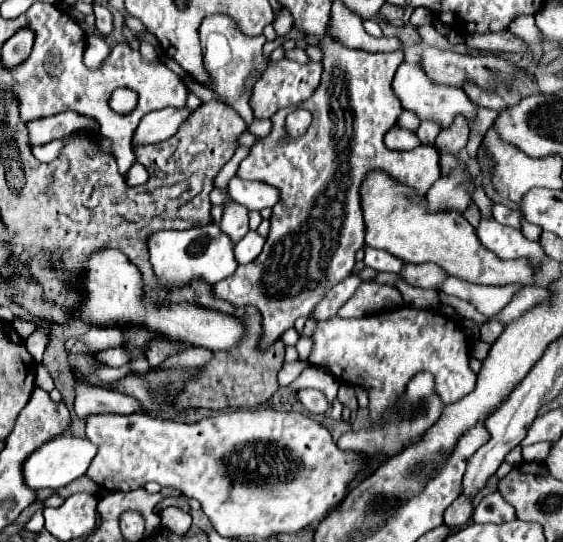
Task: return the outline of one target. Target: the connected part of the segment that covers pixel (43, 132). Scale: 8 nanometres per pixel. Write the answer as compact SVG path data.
M73 111L39 118L39 120L27 124L29 146L43 146L43 144L65 138L65 136L69 136L77 130L85 130L85 128L95 128L95 124L89 118L79 118L79 114Z

